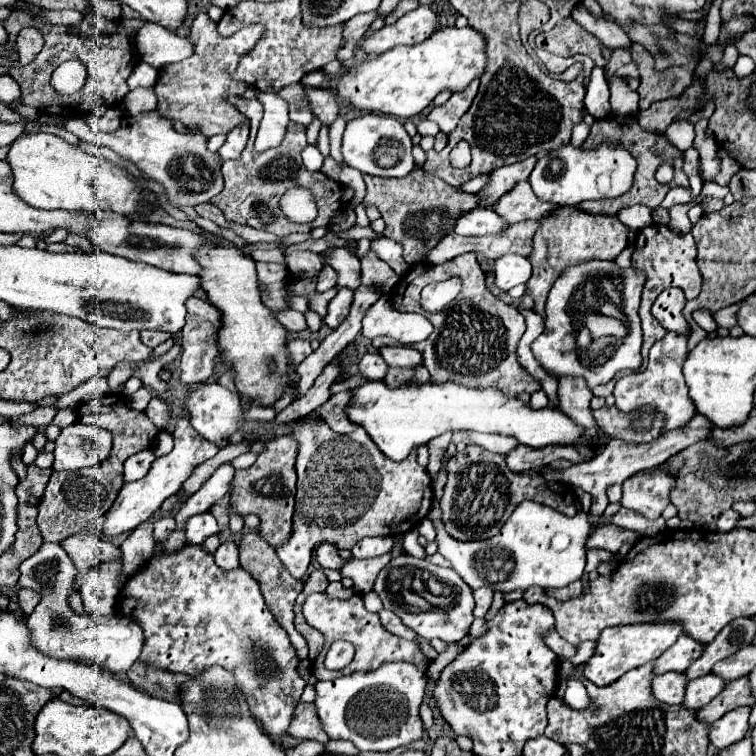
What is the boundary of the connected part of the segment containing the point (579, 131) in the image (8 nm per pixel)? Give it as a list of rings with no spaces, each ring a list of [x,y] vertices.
[[[577,123],[573,127],[573,137],[571,137],[570,142],[575,143],[575,145],[581,145],[587,137],[589,137],[589,125],[587,123]]]

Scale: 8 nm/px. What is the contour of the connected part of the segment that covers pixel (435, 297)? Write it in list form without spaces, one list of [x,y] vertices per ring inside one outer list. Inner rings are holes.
[[[449,279],[443,283],[435,283],[435,285],[427,285],[421,293],[421,305],[425,311],[435,313],[441,311],[447,303],[451,303],[451,299],[455,299],[459,295],[459,279]]]

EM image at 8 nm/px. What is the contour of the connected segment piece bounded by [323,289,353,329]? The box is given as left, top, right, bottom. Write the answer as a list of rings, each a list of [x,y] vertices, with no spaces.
[[[339,289],[339,293],[337,293],[337,297],[329,303],[329,311],[327,311],[327,319],[323,319],[325,321],[325,325],[329,327],[329,329],[335,329],[335,327],[339,327],[339,323],[349,315],[349,305],[351,305],[351,295],[353,295],[353,291],[351,289]]]

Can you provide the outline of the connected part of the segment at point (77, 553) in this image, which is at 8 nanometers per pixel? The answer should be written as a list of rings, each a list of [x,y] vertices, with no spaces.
[[[93,529],[83,531],[83,535],[75,533],[75,535],[67,537],[61,543],[61,547],[73,559],[73,563],[75,563],[79,573],[93,571],[95,567],[101,569],[105,563],[115,561],[121,555],[119,547],[113,547],[109,541],[105,541],[99,535],[95,535]]]

